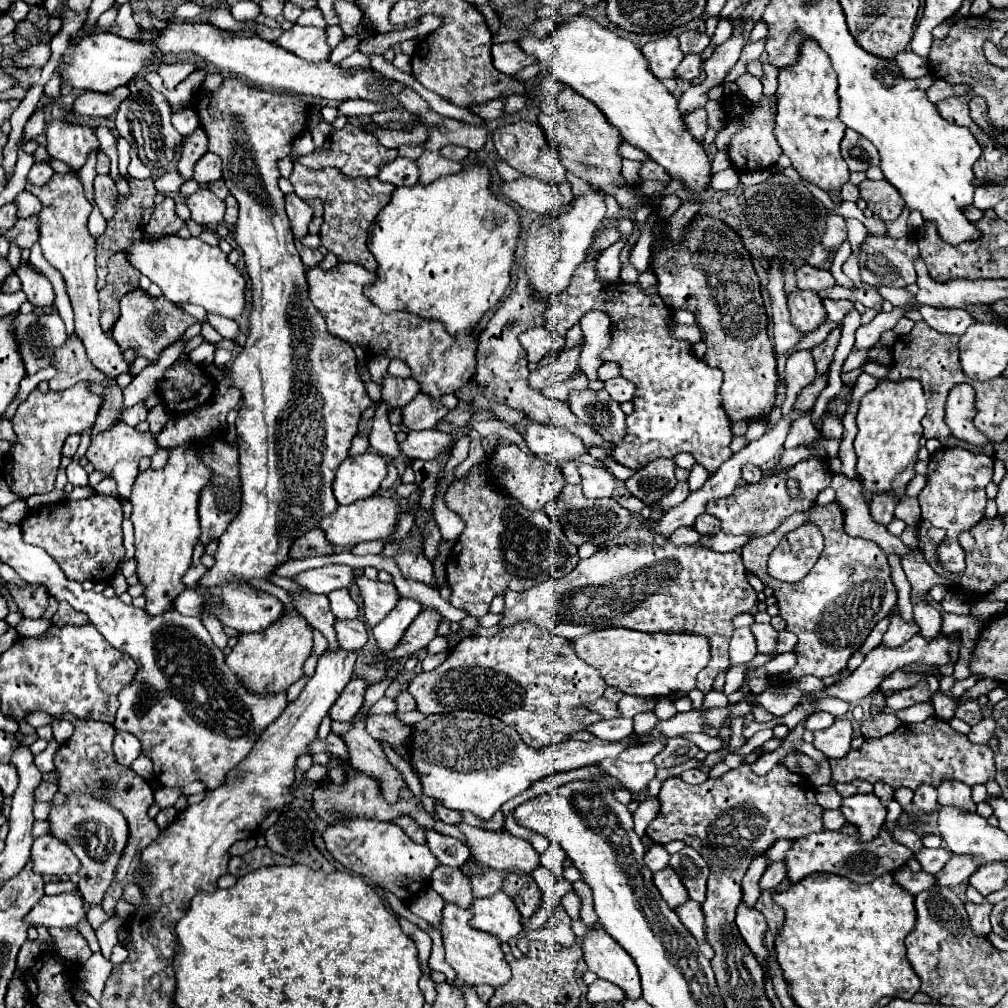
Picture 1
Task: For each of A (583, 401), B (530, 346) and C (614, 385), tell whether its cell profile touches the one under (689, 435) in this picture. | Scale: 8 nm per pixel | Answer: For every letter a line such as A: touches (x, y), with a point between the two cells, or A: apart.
A: touches (624, 431)
B: touches (552, 333)
C: touches (633, 384)

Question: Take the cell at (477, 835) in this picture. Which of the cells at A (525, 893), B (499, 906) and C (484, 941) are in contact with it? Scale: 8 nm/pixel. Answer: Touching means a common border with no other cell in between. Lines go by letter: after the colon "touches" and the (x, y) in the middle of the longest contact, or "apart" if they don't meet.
A: touches (518, 872)
B: apart
C: apart

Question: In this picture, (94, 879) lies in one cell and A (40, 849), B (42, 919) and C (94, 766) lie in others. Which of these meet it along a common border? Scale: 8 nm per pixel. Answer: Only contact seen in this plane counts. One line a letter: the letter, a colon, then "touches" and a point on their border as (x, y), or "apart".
A: touches (70, 849)
B: touches (82, 898)
C: touches (127, 825)

